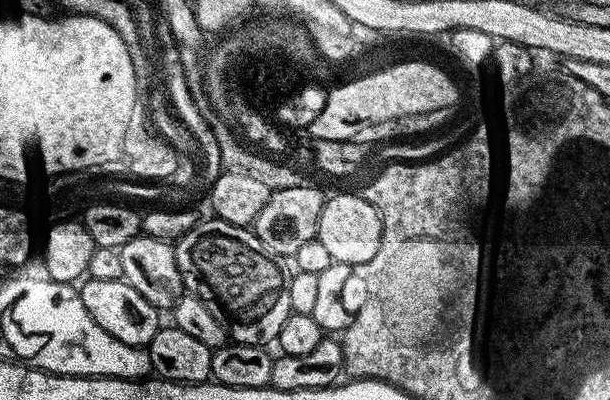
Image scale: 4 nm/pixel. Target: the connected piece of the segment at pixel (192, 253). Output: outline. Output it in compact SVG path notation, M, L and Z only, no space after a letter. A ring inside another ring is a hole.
M217 219L199 220L174 245L176 267L180 267L180 275L186 284L186 293L198 297L212 311L216 323L224 327L227 338L239 345L269 346L277 342L281 328L292 314L287 282L282 281L282 273L278 270L279 262L265 253L261 247L262 238L253 228L245 225L233 225Z

